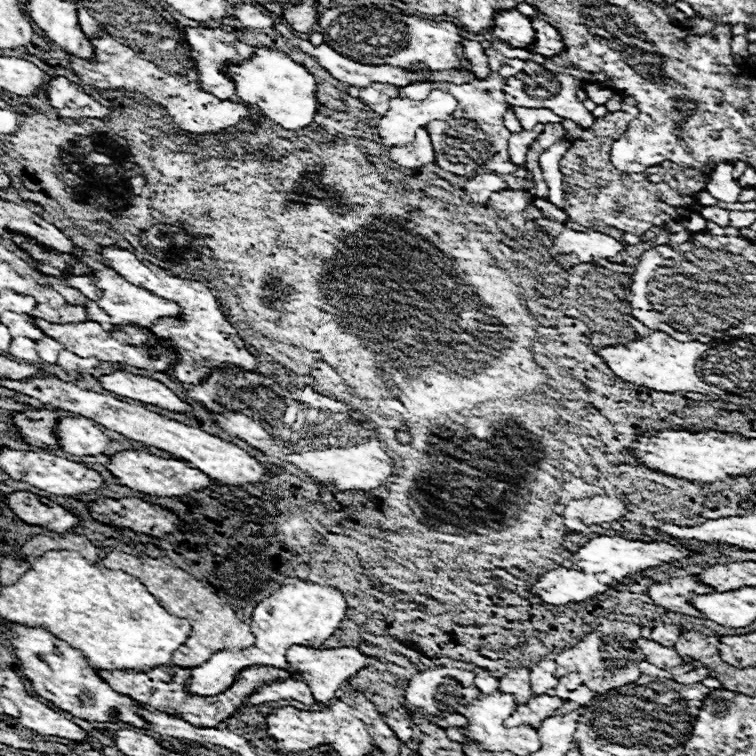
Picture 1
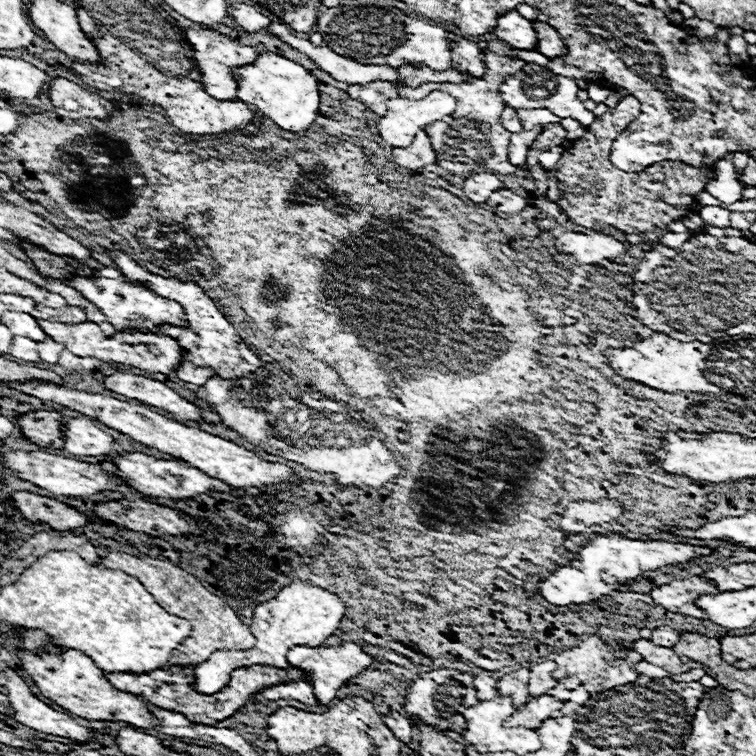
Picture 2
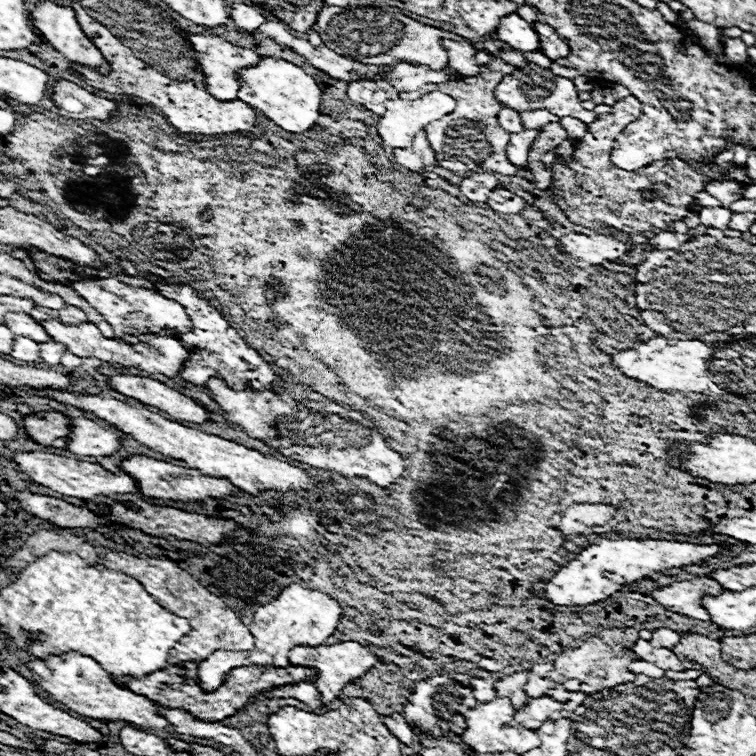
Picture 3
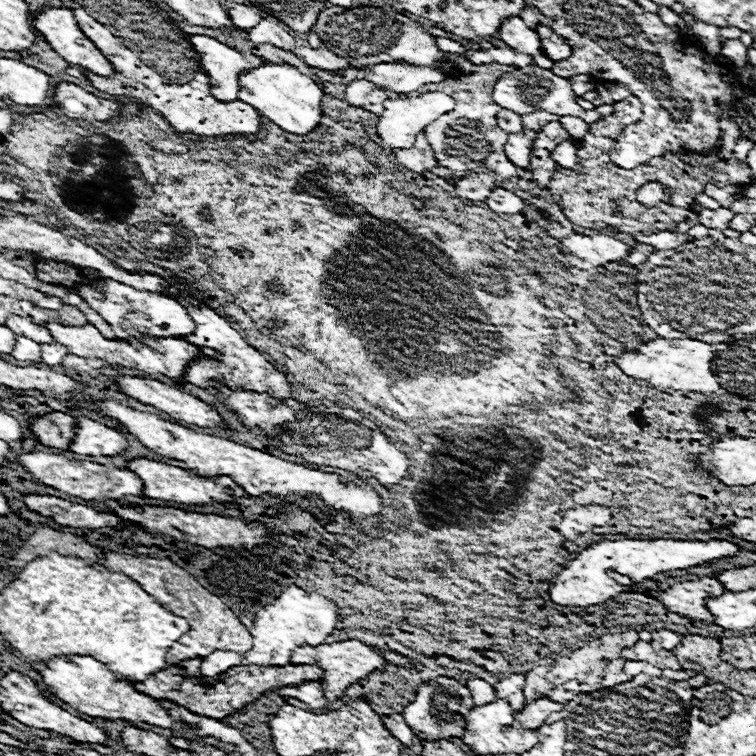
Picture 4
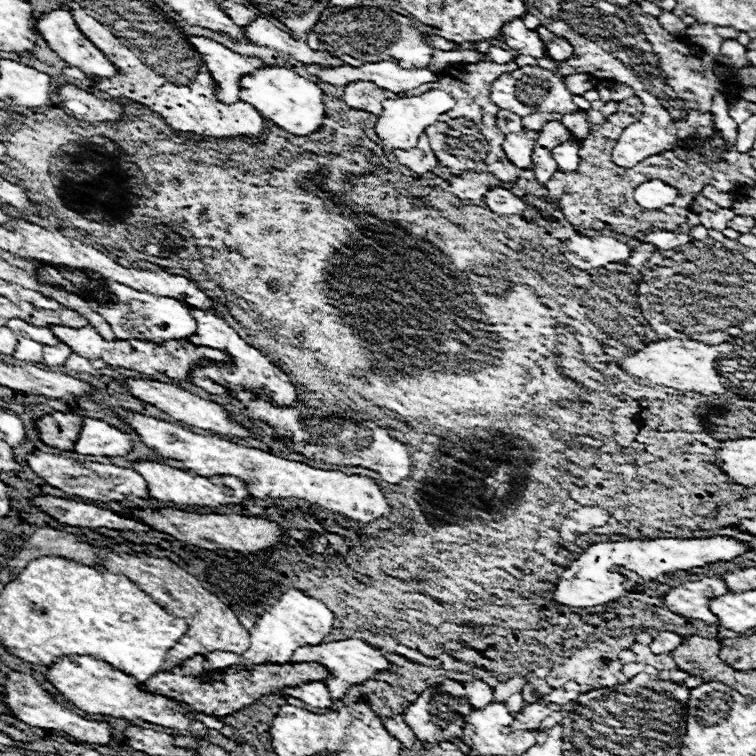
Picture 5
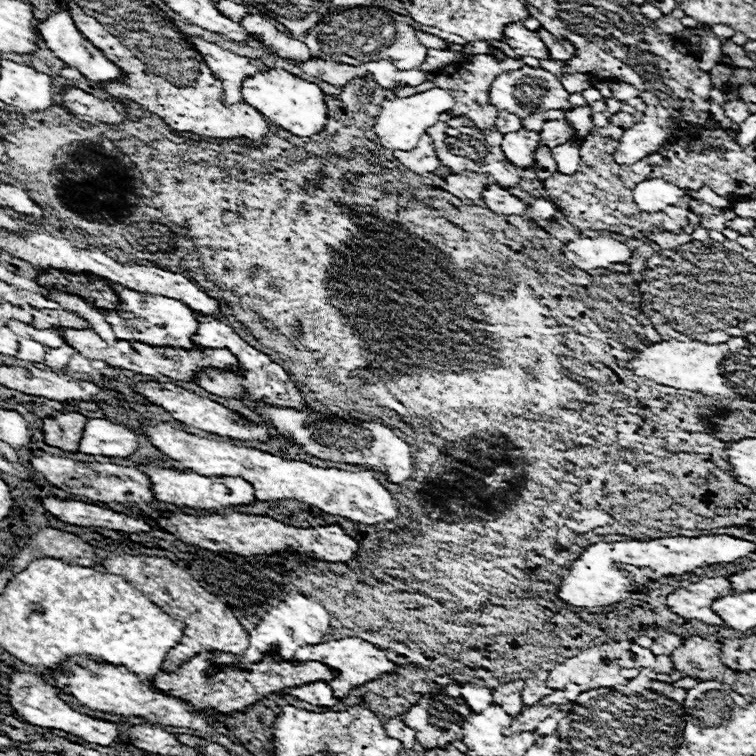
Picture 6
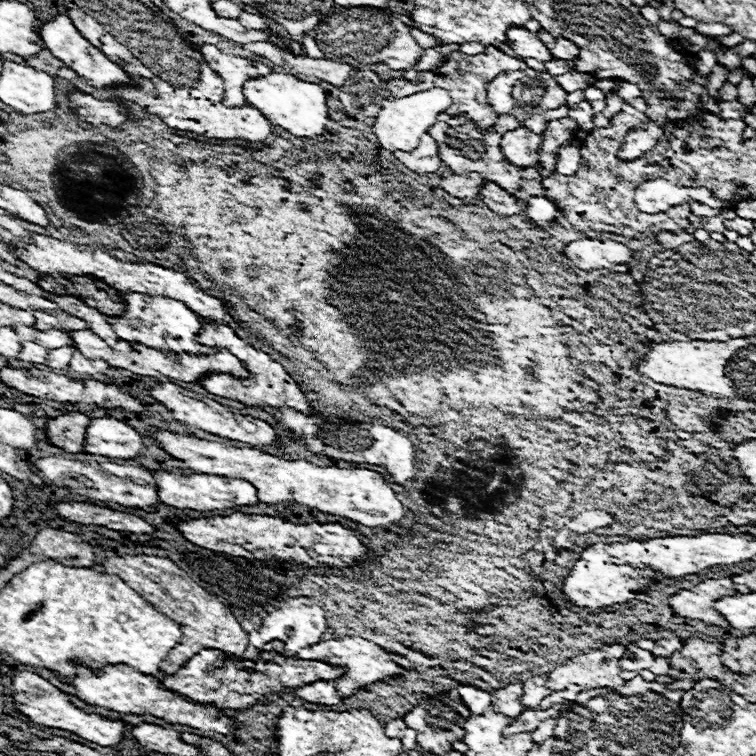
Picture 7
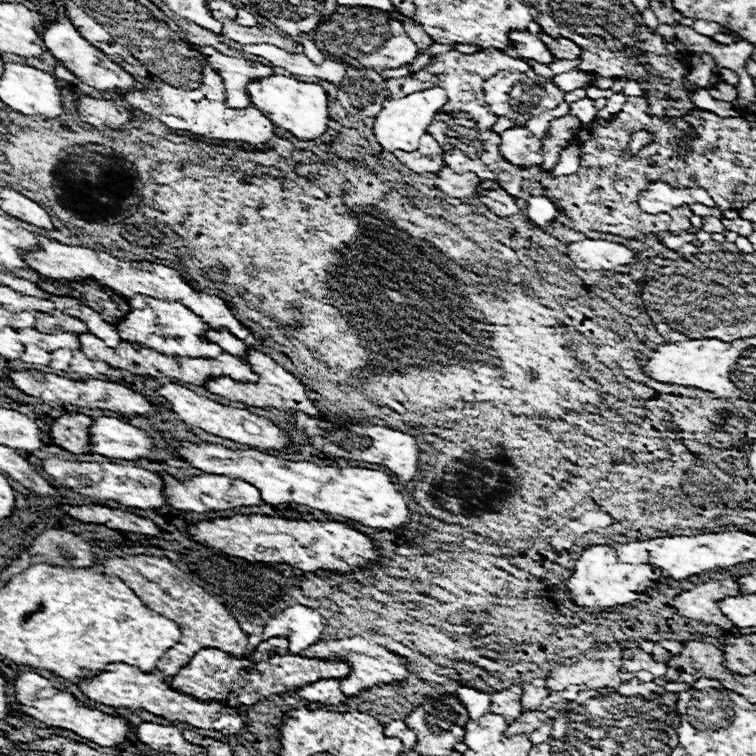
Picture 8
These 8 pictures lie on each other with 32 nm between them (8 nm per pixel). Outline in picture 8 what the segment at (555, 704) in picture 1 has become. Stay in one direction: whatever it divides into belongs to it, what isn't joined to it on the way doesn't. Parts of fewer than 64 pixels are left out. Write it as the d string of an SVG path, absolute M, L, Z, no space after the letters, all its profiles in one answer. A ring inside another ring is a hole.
M528 710L528 712L522 712L506 730L506 734L532 734L542 722L548 720L548 714L546 712L540 712L540 710Z

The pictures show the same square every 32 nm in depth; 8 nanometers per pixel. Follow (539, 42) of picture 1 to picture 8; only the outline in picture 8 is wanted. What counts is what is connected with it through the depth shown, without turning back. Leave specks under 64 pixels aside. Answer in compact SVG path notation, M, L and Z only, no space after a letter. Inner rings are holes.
M546 32L538 34L540 40L544 40L544 44L548 44L552 56L556 56L556 60L574 60L580 58L580 48L576 44L572 44L572 40L566 38L552 38Z

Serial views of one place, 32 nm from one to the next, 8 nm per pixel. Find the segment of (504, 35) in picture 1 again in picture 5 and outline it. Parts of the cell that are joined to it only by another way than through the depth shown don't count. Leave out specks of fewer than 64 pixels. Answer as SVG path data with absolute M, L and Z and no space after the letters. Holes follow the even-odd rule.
M520 18L506 22L506 24L502 26L502 30L500 30L500 38L502 38L510 48L520 50L520 54L534 56L534 58L546 56L544 44L540 42L538 34L536 34L534 30L528 30Z

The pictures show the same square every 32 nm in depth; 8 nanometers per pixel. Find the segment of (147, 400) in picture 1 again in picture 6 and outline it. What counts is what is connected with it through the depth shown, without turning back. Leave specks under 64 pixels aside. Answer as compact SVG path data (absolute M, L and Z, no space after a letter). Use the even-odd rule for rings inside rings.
M136 382L132 384L134 392L144 396L150 404L156 404L160 408L164 408L166 412L172 414L174 420L184 422L186 426L194 426L218 436L228 436L228 438L238 438L238 440L256 440L256 442L266 442L268 440L268 428L266 426L258 426L258 424L248 424L246 420L242 420L236 412L224 408L218 402L212 402L208 398L200 398L194 392L188 392L176 384L162 384L162 382Z

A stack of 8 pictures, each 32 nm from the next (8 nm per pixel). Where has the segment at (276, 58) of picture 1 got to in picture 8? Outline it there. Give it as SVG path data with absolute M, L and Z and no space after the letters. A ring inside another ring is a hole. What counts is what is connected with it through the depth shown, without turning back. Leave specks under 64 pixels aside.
M272 74L260 80L252 80L246 86L250 102L264 112L272 120L274 126L280 126L288 130L292 136L300 140L314 140L322 136L328 128L328 96L322 86L310 84L310 82L300 82L292 76L282 76L282 74Z

